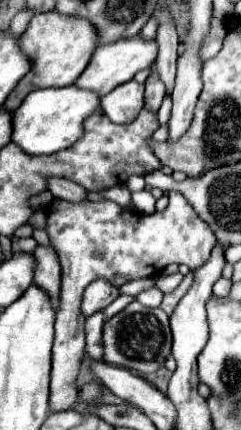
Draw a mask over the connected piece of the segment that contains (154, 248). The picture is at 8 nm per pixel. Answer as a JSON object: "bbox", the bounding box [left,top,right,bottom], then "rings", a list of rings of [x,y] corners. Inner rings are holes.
{"bbox":[47,192,217,410],"rings":[[[169,192],[173,198],[163,212],[145,216],[129,212],[111,200],[101,202],[63,202],[53,200],[53,212],[47,216],[47,234],[61,262],[61,304],[55,320],[53,342],[53,370],[51,370],[51,398],[49,410],[69,410],[77,402],[77,374],[85,350],[81,312],[81,298],[89,282],[105,278],[121,286],[133,278],[159,274],[169,264],[187,264],[191,270],[207,262],[217,238],[211,234],[207,222],[195,214],[193,206],[179,192]]]}

